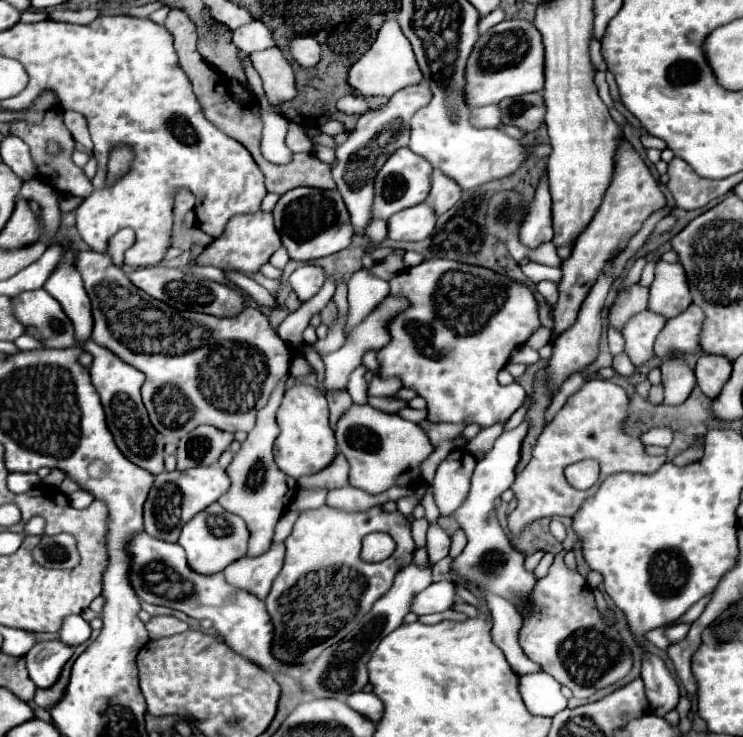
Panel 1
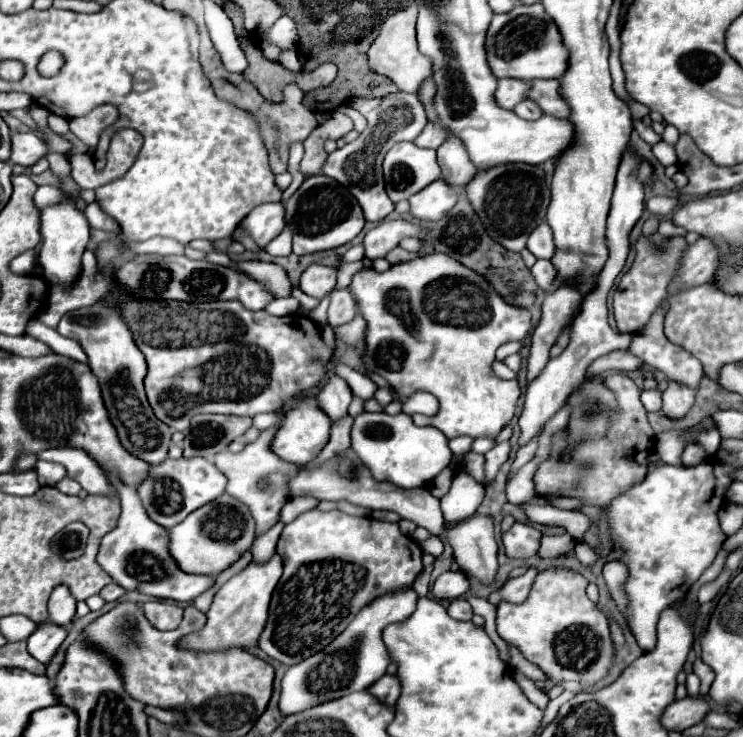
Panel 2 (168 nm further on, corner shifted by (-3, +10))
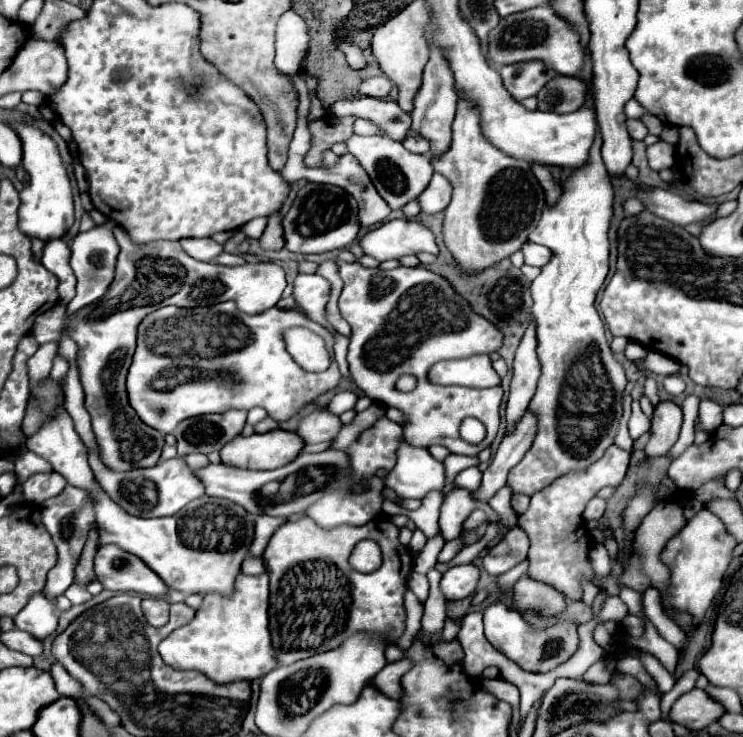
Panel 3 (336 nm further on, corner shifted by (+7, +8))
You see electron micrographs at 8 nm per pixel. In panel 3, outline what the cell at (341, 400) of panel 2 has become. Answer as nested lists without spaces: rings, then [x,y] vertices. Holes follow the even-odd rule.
[[[324,406],[320,410],[306,414],[300,420],[300,426],[298,426],[296,432],[304,438],[306,444],[318,444],[318,442],[334,440],[336,434],[340,432],[340,428],[342,428],[340,418]]]

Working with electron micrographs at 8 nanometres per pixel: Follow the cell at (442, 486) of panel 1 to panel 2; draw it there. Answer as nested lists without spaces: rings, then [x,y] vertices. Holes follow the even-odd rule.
[[[460,470],[454,476],[450,492],[440,500],[446,524],[460,524],[462,520],[470,518],[482,504],[484,490],[486,488],[482,488],[474,478]]]

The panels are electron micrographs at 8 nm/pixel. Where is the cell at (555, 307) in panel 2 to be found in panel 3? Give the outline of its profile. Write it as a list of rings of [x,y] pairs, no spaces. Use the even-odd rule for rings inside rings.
[[[530,322],[514,356],[514,368],[512,368],[514,376],[510,382],[510,396],[506,404],[506,420],[508,420],[506,430],[510,430],[514,422],[520,420],[520,416],[524,414],[524,410],[528,408],[532,400],[532,394],[536,392],[536,382],[540,378],[540,362],[536,356],[536,344],[538,344],[536,324]]]

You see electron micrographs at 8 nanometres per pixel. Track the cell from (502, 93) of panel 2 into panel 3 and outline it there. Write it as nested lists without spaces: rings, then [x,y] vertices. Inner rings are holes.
[[[528,62],[528,64],[518,64],[518,66],[502,66],[500,76],[510,96],[520,102],[524,98],[536,96],[538,90],[550,78],[556,76],[556,72],[548,70],[542,62]]]

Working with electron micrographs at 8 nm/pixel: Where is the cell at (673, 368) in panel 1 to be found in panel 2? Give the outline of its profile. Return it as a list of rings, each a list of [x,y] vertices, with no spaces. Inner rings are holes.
[[[670,382],[666,392],[662,394],[662,412],[666,412],[666,416],[670,416],[670,420],[680,420],[692,408],[694,394],[696,392],[690,390],[688,386]]]

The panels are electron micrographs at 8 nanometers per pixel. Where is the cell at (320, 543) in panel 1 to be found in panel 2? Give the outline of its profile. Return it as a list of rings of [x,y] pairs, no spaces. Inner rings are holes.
[[[308,510],[300,514],[294,522],[284,526],[276,546],[276,554],[282,556],[284,574],[270,602],[270,616],[260,636],[260,648],[264,648],[270,658],[286,666],[298,664],[328,646],[338,634],[346,630],[346,626],[354,620],[362,606],[370,604],[382,594],[410,588],[424,568],[418,542],[404,536],[398,524],[380,522],[374,518],[358,518],[340,510]]]

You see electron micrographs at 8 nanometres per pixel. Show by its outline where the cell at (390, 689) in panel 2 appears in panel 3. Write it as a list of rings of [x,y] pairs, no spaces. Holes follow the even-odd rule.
[[[398,660],[398,662],[390,662],[384,666],[384,670],[380,670],[380,674],[376,674],[376,678],[372,678],[372,686],[378,688],[382,694],[386,694],[388,698],[398,700],[402,696],[402,688],[400,688],[400,676],[410,670],[410,660]]]

